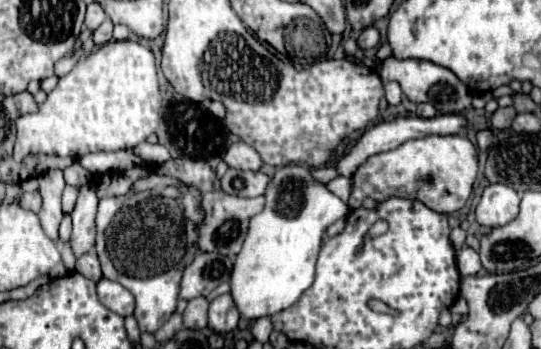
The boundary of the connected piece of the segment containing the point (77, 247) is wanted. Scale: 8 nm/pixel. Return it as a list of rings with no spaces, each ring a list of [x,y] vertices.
[[[94,183],[82,185],[76,207],[72,211],[70,245],[72,245],[72,251],[74,251],[76,257],[88,253],[94,247],[96,207],[98,207],[98,189],[94,189]]]

